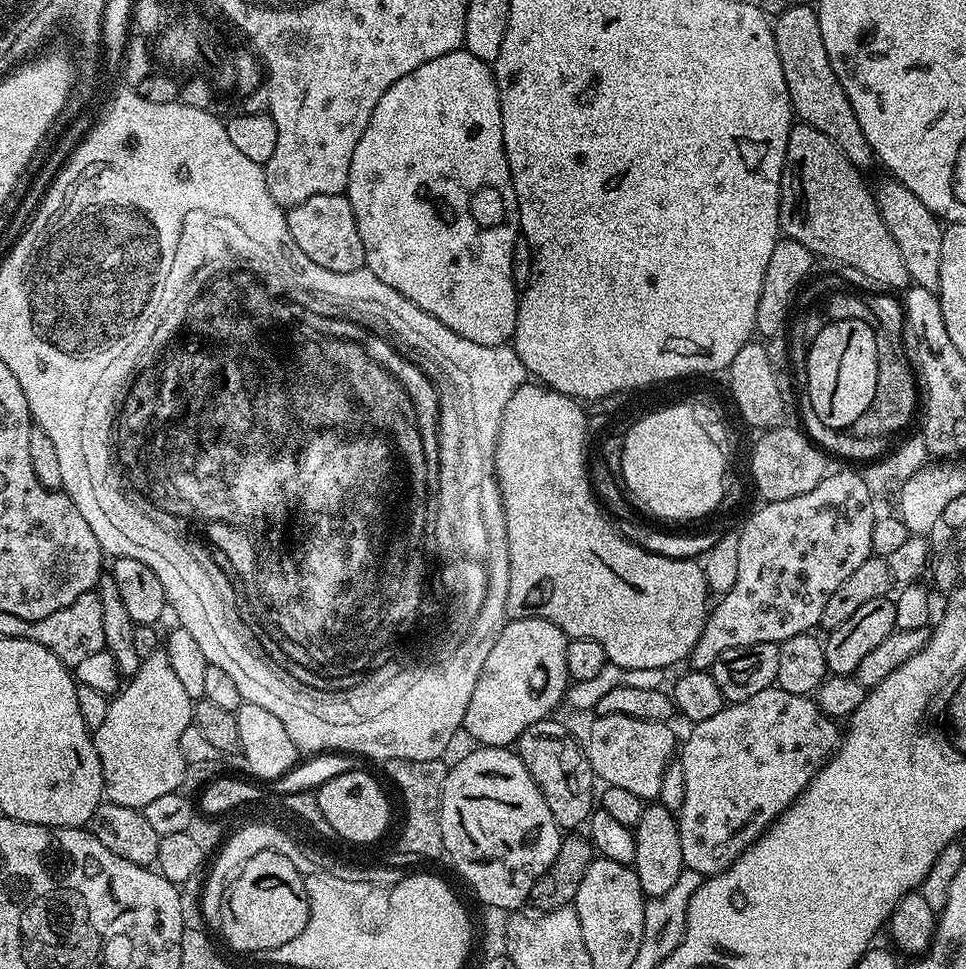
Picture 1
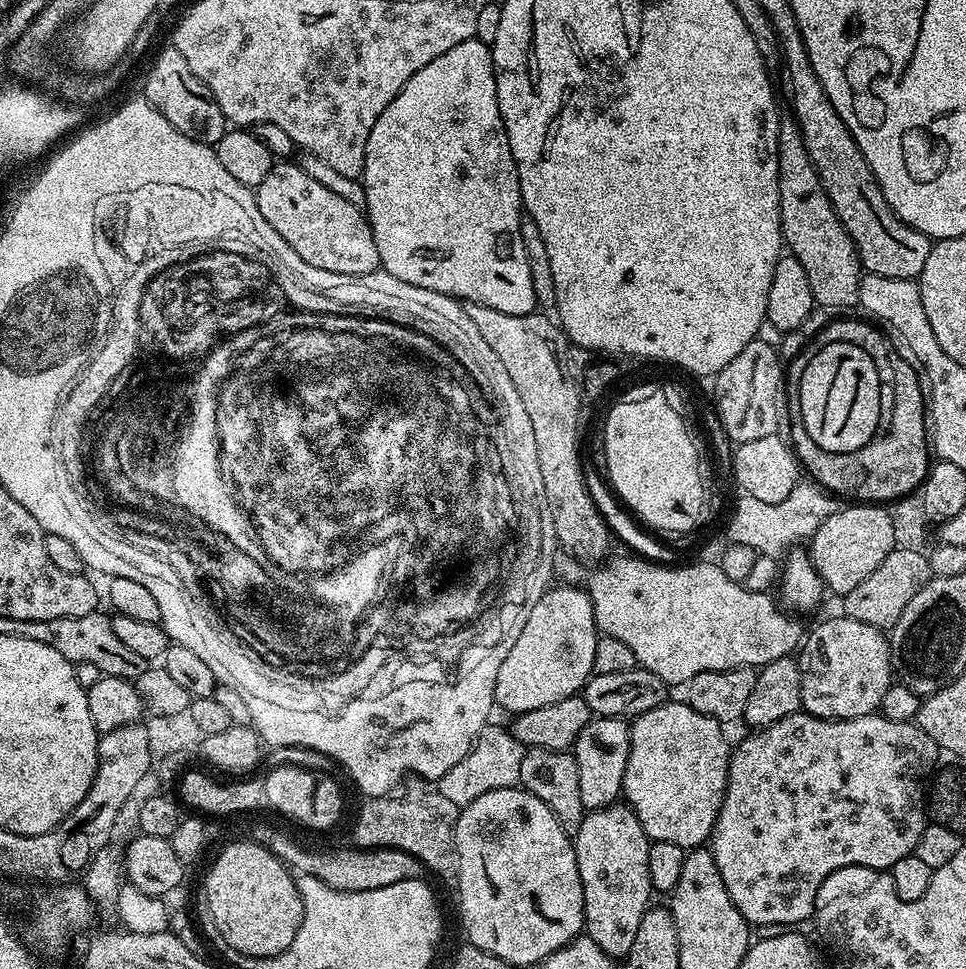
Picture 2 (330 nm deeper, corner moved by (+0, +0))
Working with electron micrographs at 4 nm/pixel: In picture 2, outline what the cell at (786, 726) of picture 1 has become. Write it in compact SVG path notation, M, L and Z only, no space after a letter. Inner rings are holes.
M801 710L774 722L768 728L753 731L740 745L731 749L728 758L728 781L726 794L720 807L720 813L712 827L710 847L714 854L714 862L718 862L718 874L722 874L722 882L738 910L748 919L749 925L780 924L776 926L800 926L803 920L811 921L818 907L816 895L820 887L835 872L843 868L876 868L872 870L888 870L898 858L913 855L918 846L918 838L922 838L922 830L926 827L926 785L930 777L937 771L936 759L942 756L942 749L922 730L920 725L909 721L892 721L890 718L873 714L859 716L849 720L823 720L810 716Z

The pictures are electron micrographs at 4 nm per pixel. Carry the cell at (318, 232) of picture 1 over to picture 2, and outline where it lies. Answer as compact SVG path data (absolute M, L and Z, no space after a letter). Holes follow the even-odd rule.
M292 162L273 163L270 174L262 178L262 182L254 190L258 210L262 210L262 218L270 222L286 242L290 242L290 250L298 254L298 258L310 262L310 266L318 266L318 270L330 270L334 274L370 274L380 267L378 246L374 246L374 234L368 224L367 215L359 207L355 208L344 196L339 196L332 188L327 188L320 180L315 180L308 172L303 172Z

